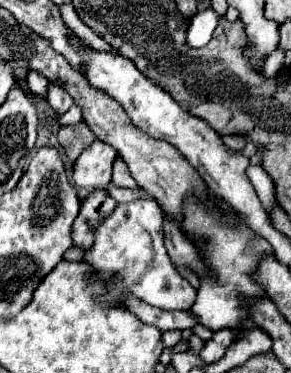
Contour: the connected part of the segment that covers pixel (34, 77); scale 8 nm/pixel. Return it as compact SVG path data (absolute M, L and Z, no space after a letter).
M29 70L27 75L27 86L30 91L45 98L49 80L34 70Z

